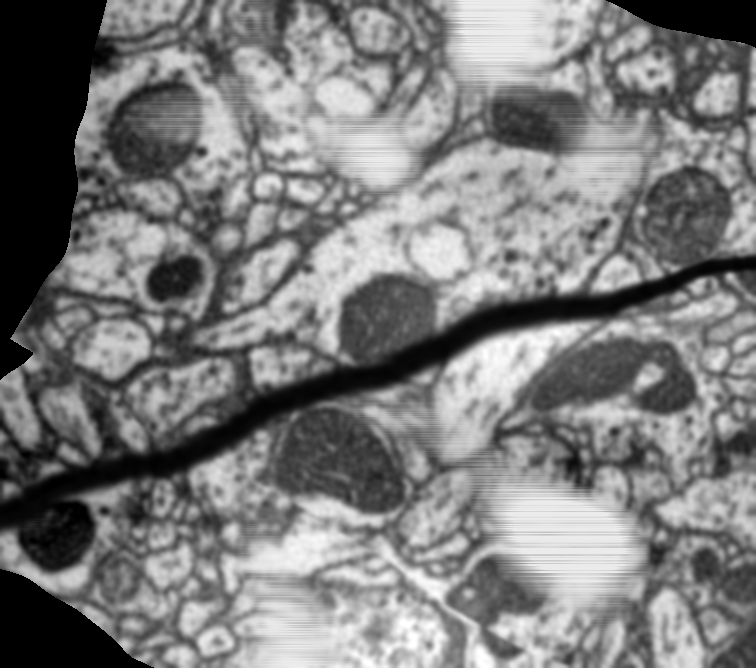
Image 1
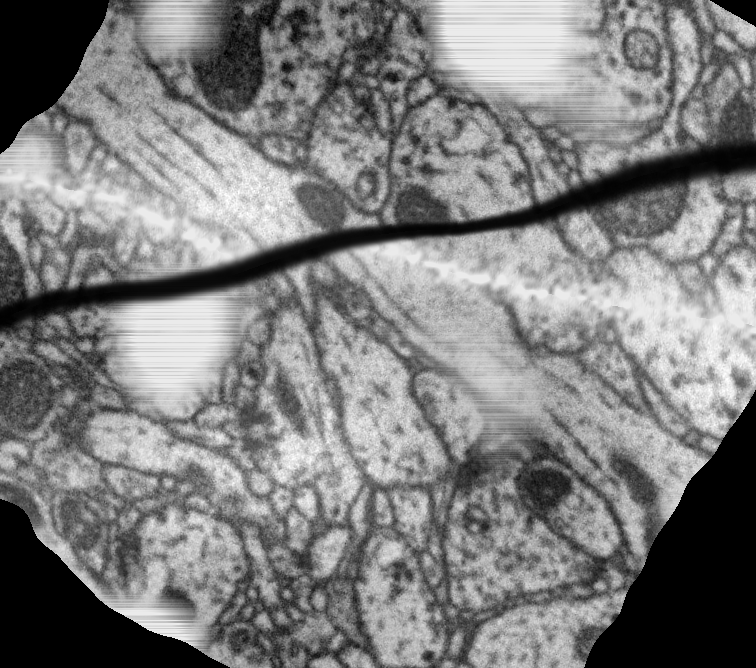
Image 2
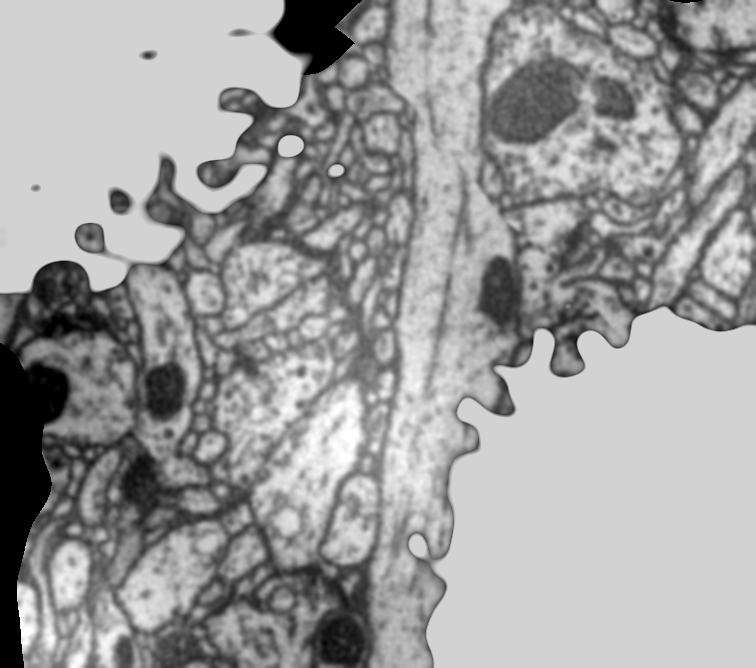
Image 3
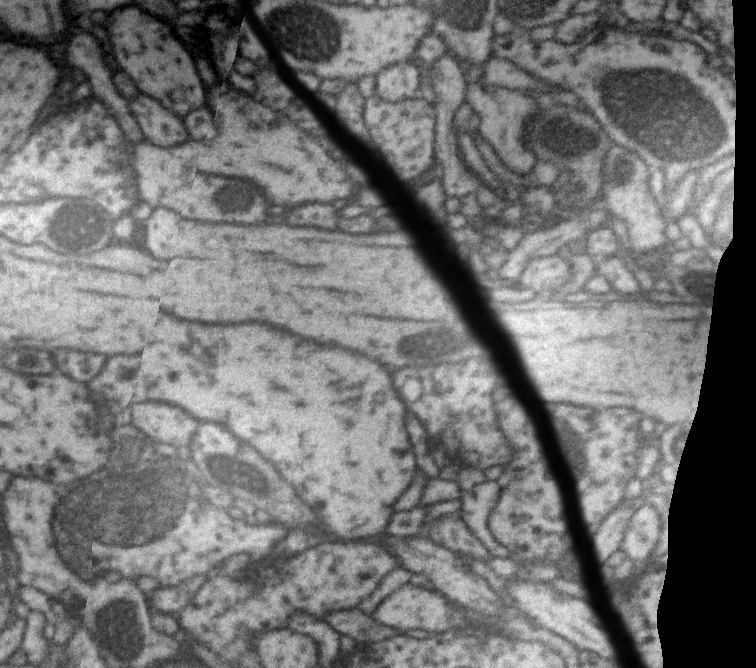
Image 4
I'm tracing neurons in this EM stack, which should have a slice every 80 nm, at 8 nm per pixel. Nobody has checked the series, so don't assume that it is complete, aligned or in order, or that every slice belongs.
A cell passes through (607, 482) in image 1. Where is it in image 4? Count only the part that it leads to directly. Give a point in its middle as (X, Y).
(397, 83)

